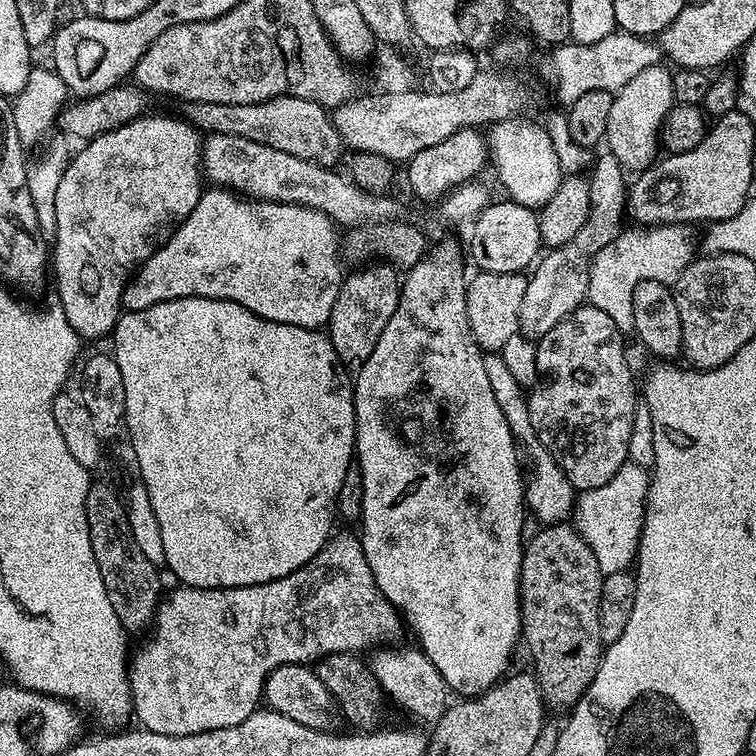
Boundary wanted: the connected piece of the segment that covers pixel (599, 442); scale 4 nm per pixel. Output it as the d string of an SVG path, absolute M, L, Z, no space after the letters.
M585 303L569 316L562 318L554 330L540 337L536 348L536 372L540 381L536 389L527 393L530 426L546 450L562 466L562 474L570 478L577 493L606 486L618 470L629 463L628 447L632 444L632 431L636 428L638 408L638 380L632 377L628 356L624 353L624 336L616 325L611 311Z

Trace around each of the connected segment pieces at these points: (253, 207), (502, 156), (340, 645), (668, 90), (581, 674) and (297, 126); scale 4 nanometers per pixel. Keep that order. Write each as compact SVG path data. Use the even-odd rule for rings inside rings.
M212 186L209 189L209 192L208 189L201 191L198 206L194 206L194 210L190 210L188 217L176 227L171 238L166 243L161 244L149 260L137 267L134 275L128 281L128 285L124 288L124 293L120 299L121 305L129 312L137 312L138 310L146 310L158 302L177 300L187 296L218 298L219 300L238 302L238 306L246 306L246 310L250 310L267 320L313 330L323 329L334 310L334 302L338 302L338 290L346 275L345 269L340 269L342 240L339 235L336 237L336 232L338 233L337 224L326 213L319 212L316 208L306 208L303 204L279 204L273 200L254 200L219 186Z
M512 116L508 120L498 120L487 129L486 139L490 149L491 167L496 167L496 176L505 188L507 199L524 207L539 210L558 190L562 179L558 154L551 144L550 134L545 125L532 120Z
M344 532L333 535L310 558L306 566L286 574L286 578L278 578L269 584L255 584L254 586L242 586L241 588L189 588L176 586L172 593L161 599L160 607L156 609L156 619L150 625L152 637L145 642L144 648L135 649L130 660L130 679L132 682L132 710L135 719L140 719L139 727L145 732L154 734L174 734L175 736L189 736L190 734L202 734L210 730L222 730L226 726L238 726L238 722L246 722L250 714L258 710L264 694L264 680L278 666L287 664L307 664L321 660L335 652L363 653L363 648L371 649L373 646L388 646L400 636L402 629L402 617L390 601L378 590L374 582L374 574L370 574L370 566L366 562L364 548L360 544L359 535Z
M659 64L642 70L613 95L604 142L607 151L614 154L627 171L641 172L657 161L660 128L666 114L675 104L672 72L664 67L665 65Z
M571 523L550 524L541 527L534 538L525 543L520 567L520 626L522 640L528 643L528 652L536 663L534 675L540 683L540 692L549 709L576 707L582 694L594 682L594 674L600 665L602 645L598 630L598 606L602 598L604 573L594 558L594 550L583 540Z
M275 96L266 102L253 104L189 103L187 109L187 119L203 133L217 132L234 134L238 138L250 138L250 142L265 144L286 154L294 154L294 158L321 164L323 168L336 168L339 165L340 155L346 152L345 142L334 126L329 109L306 98Z

